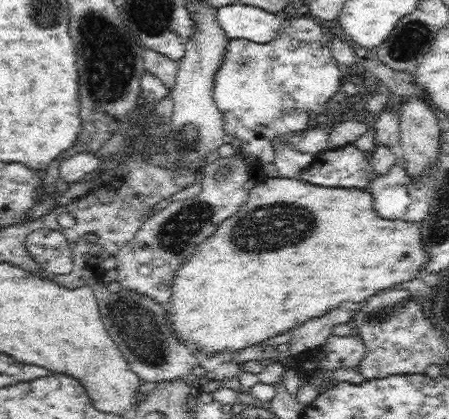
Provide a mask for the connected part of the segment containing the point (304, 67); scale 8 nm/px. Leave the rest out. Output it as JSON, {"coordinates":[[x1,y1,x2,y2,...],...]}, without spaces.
{"coordinates":[[282,14,281,30,270,42,260,44,246,39,228,41,224,58,216,71,213,99,223,114,225,132,240,140,241,152,257,158,261,164,273,162,274,149,271,145,276,136,306,130,308,120,329,107,326,103,340,91,340,79,344,74,344,69,331,51,333,36,310,14,291,19]]}

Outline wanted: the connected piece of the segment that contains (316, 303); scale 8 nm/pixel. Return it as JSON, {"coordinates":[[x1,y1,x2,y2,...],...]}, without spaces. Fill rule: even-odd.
{"coordinates":[[261,175,260,180,253,183,246,204,230,218,223,220,216,227,216,232,204,243,200,244,198,250,192,253,177,270,177,275,173,280,170,304,166,305,168,319,170,319,175,335,182,341,192,345,192,348,199,348,206,354,216,354,216,352,236,352,258,344,267,338,278,336,283,332,288,332,304,322,318,318,341,305,354,305,362,303,368,296,376,294,378,290,390,288,398,282,406,282,420,270,420,264,425,266,428,260,428,253,424,249,424,243,420,242,420,228,414,222,404,222,404,220,384,220,376,216,372,208,372,196,364,190,358,188,330,188,326,186,314,186,304,180,297,178,270,178,268,175]]}

